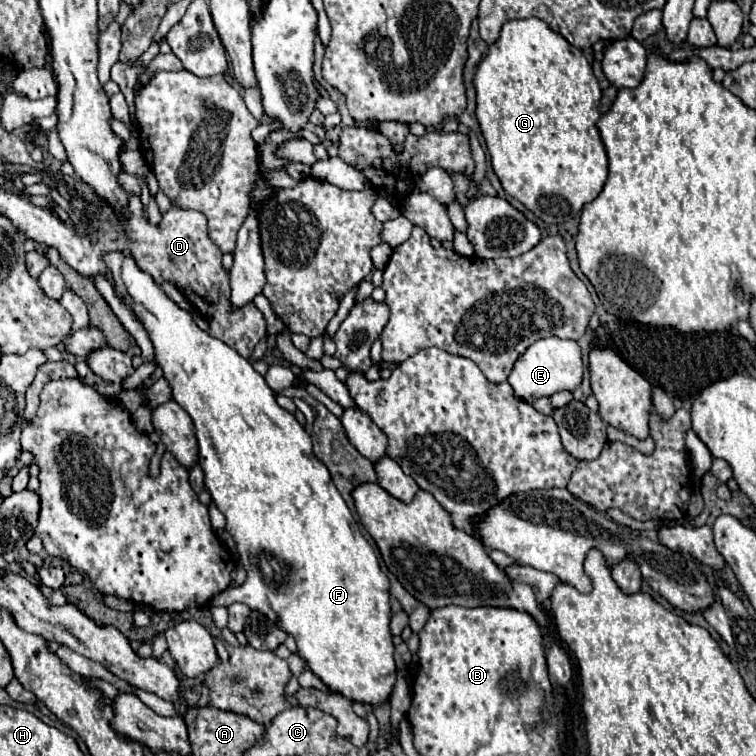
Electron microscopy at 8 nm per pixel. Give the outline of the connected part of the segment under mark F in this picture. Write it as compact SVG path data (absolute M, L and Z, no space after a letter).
M108 253L104 255L106 265L112 271L114 277L114 289L116 293L120 293L124 297L124 303L134 311L134 315L140 319L140 323L146 327L154 349L156 349L156 361L158 365L164 369L164 377L170 381L172 385L172 399L192 417L194 429L196 429L196 439L198 439L198 463L204 471L204 485L212 495L214 505L220 509L220 513L226 517L226 531L234 537L236 541L236 553L238 553L238 563L246 569L248 579L244 581L244 585L240 587L228 587L226 591L222 591L218 597L212 599L212 605L224 605L230 607L232 603L244 603L250 609L256 609L260 613L264 613L268 619L272 619L282 631L294 635L296 643L298 643L298 655L308 663L308 667L312 669L312 673L316 677L320 677L332 691L354 699L354 701L364 701L368 705L378 705L382 701L386 701L392 693L392 687L396 683L396 665L394 665L394 645L392 645L392 635L388 629L390 623L390 597L388 597L388 577L382 573L376 553L370 547L370 543L364 539L364 535L360 533L346 501L342 499L342 495L338 493L338 489L334 487L330 473L326 471L326 465L322 461L316 459L316 455L312 453L312 439L306 433L306 429L296 421L296 417L292 413L288 413L286 409L282 409L276 403L276 395L274 391L268 387L268 383L264 381L264 377L260 373L256 373L250 365L248 359L240 357L232 347L228 347L224 341L208 335L206 331L198 329L198 325L192 321L190 311L180 309L174 301L170 301L166 297L166 293L154 283L154 279L140 271L134 263L134 259L126 259L122 253Z

